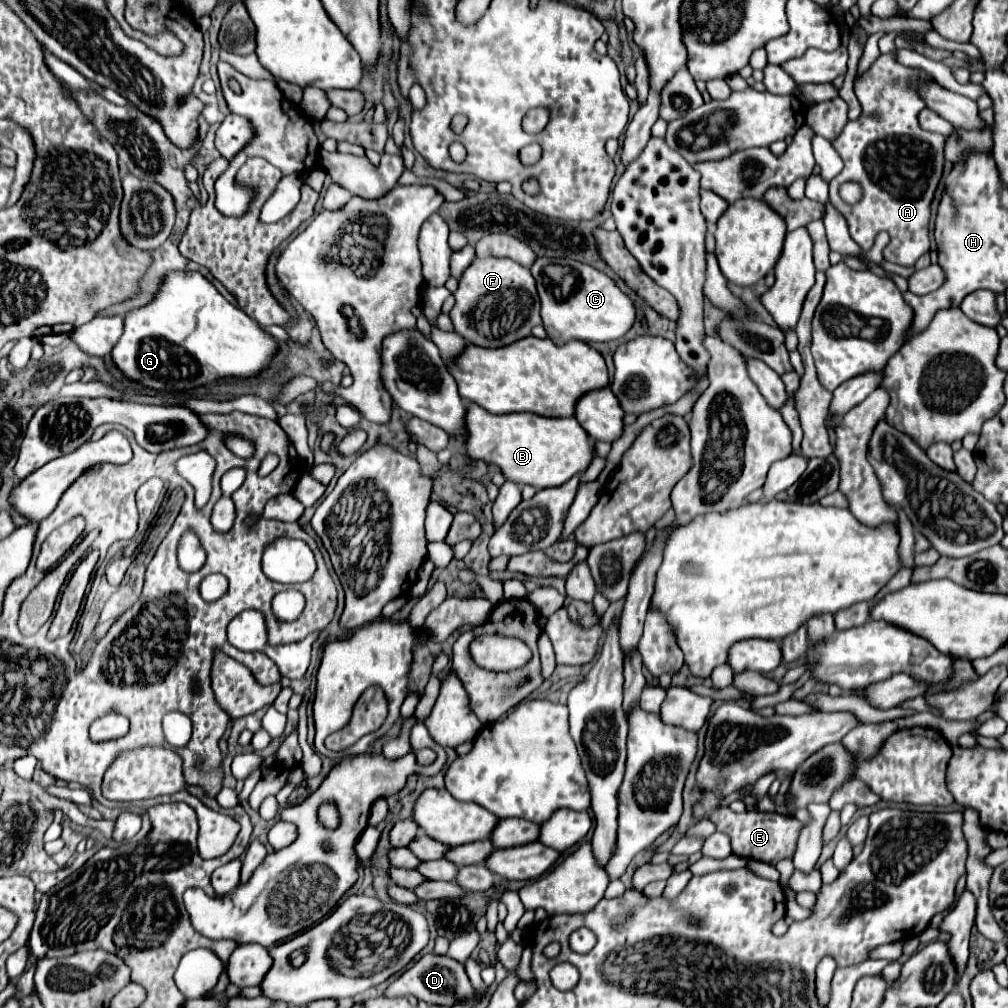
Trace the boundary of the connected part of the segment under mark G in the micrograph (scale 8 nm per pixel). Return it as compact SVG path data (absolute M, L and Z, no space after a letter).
M168 272L154 298L140 308L132 308L124 316L124 334L114 348L114 364L130 378L154 390L190 390L222 376L254 376L268 368L276 342L262 330L258 322L248 318L240 308L232 306L216 286L200 272Z

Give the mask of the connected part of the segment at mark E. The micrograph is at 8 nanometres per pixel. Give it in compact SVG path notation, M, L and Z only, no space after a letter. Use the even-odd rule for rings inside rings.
M720 808L710 816L710 820L716 824L716 828L730 836L732 840L732 852L736 856L744 856L748 860L758 860L766 864L776 864L782 858L790 858L796 850L796 840L800 834L802 824L794 816L784 816L778 812L742 812L734 814L730 808Z

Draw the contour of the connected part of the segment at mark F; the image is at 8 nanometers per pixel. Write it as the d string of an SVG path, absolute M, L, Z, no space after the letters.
M476 258L462 274L456 290L456 304L450 312L456 332L472 344L498 348L530 336L530 330L542 324L536 284L528 268L510 258Z

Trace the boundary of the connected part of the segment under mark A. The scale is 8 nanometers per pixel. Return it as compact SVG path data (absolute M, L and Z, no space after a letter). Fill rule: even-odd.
M880 56L872 68L854 82L854 94L862 106L862 116L854 122L846 122L840 136L832 140L834 150L840 154L844 168L830 182L830 202L838 208L838 212L846 218L852 240L866 252L872 248L878 232L886 230L890 234L890 244L884 248L884 260L914 266L916 260L930 250L928 222L930 222L930 204L940 182L944 170L944 136L926 136L920 126L914 126L918 112L924 108L924 102L912 92L912 84L920 76L926 76L922 70L912 70L896 62L896 56ZM844 182L858 182L862 186L862 200L856 204L846 204L838 190Z

